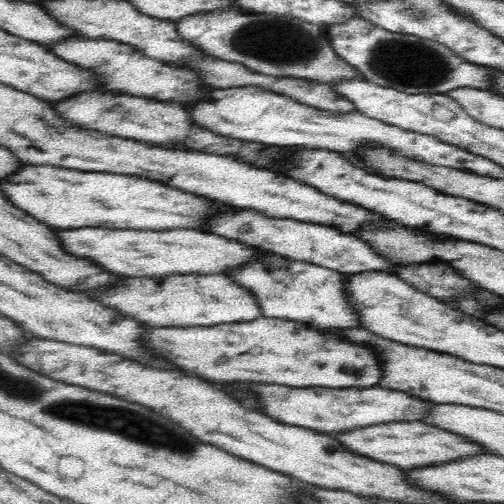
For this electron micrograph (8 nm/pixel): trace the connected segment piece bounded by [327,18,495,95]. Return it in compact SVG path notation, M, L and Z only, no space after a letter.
M364 20L327 30L334 51L361 72L368 83L398 92L448 94L462 88L492 92L495 90L491 68L466 62L442 44L412 35L384 31Z

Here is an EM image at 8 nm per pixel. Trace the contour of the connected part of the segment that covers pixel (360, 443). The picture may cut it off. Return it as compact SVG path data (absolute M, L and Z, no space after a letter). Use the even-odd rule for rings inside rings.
M388 424L388 426L366 428L362 432L340 436L340 442L352 448L354 452L360 452L362 456L368 456L372 460L380 460L386 464L394 464L404 470L442 466L448 462L486 456L486 454L490 456L490 452L484 446L472 440L466 440L460 434L452 434L448 430L442 430L438 426L428 426L428 424Z

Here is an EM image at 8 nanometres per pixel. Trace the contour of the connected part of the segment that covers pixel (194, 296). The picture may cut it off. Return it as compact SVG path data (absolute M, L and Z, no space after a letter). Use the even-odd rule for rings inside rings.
M166 276L160 280L132 278L128 290L126 284L122 284L112 290L112 294L98 298L98 302L118 308L118 312L146 322L152 328L210 328L220 324L254 322L262 316L256 297L228 276Z

